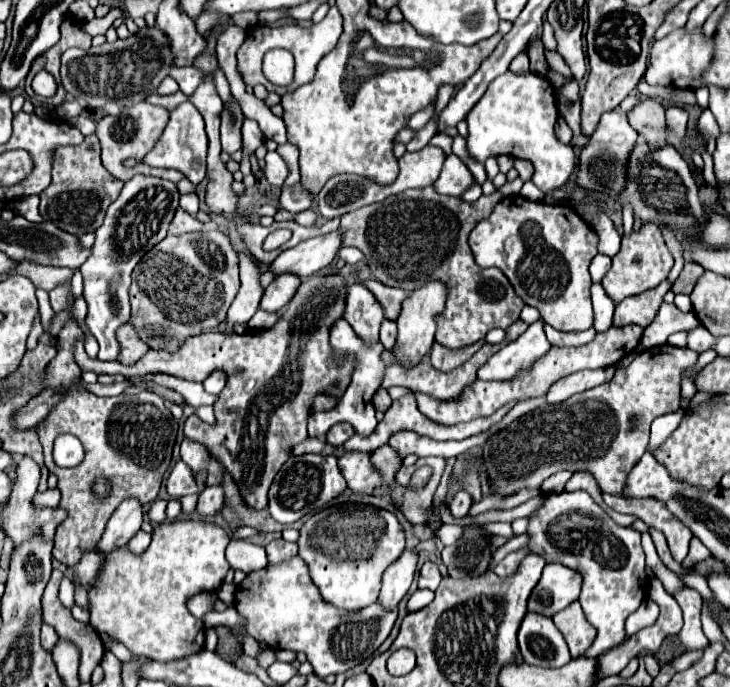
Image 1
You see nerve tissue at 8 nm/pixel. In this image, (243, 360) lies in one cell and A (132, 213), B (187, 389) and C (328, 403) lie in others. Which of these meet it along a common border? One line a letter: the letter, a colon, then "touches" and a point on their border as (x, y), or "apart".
A: touches (106, 360)
B: touches (165, 373)
C: touches (322, 392)

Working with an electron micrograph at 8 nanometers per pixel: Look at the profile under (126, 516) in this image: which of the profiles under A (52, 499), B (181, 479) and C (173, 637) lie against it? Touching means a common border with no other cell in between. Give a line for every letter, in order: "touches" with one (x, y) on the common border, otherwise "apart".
A: apart
B: apart
C: touches (117, 548)

